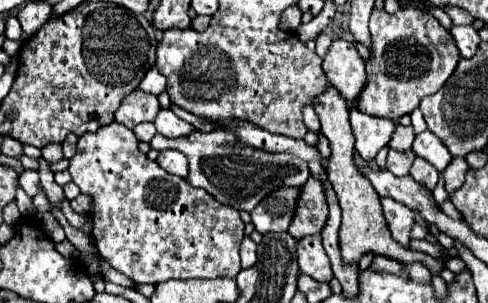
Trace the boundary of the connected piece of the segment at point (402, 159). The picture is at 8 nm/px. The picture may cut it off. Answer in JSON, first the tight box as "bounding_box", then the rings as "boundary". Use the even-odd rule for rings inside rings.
{"bounding_box":[388,149,416,177],"boundary":[[[390,149],[388,153],[388,171],[392,171],[394,175],[398,177],[404,177],[410,173],[410,165],[412,161],[416,159],[416,153],[400,153],[400,151],[394,151]]]}

